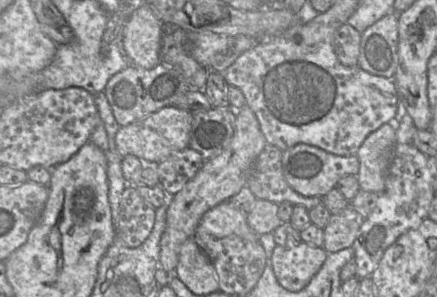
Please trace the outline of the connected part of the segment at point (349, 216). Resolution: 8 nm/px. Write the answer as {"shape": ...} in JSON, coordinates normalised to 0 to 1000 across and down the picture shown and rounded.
{"shape":[[[805,694],[776,717],[757,721],[751,754],[739,768],[739,835],[748,852],[801,835],[812,811],[833,734]]]}

